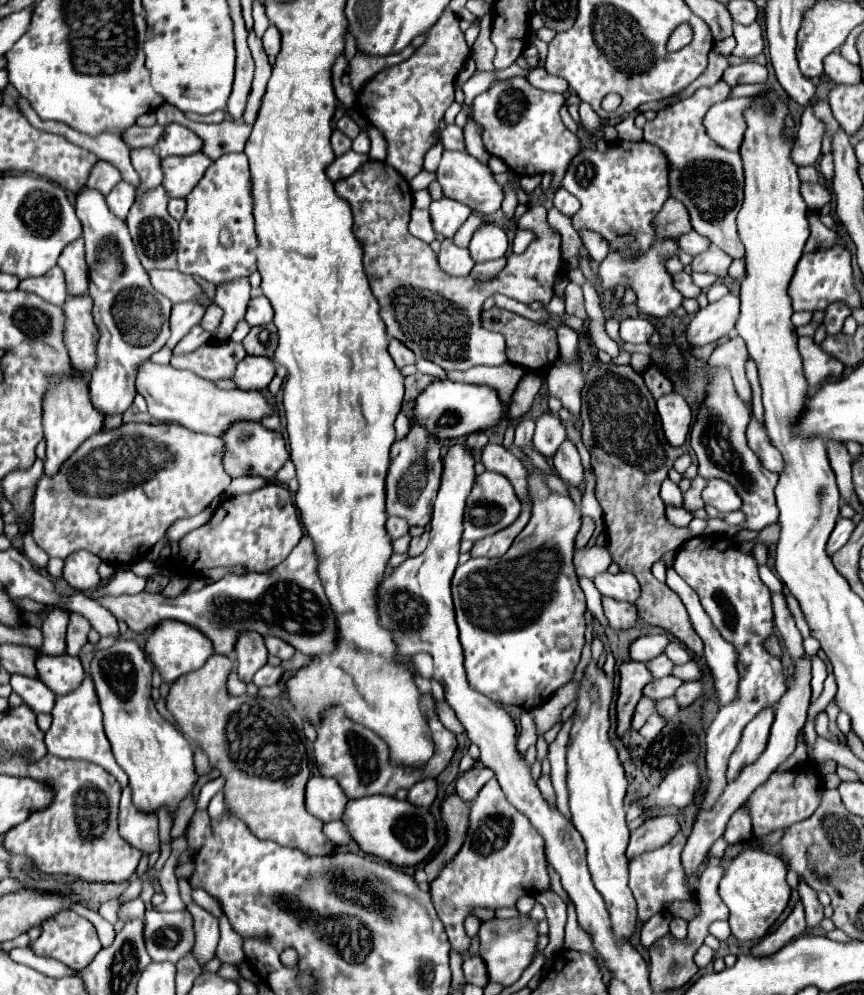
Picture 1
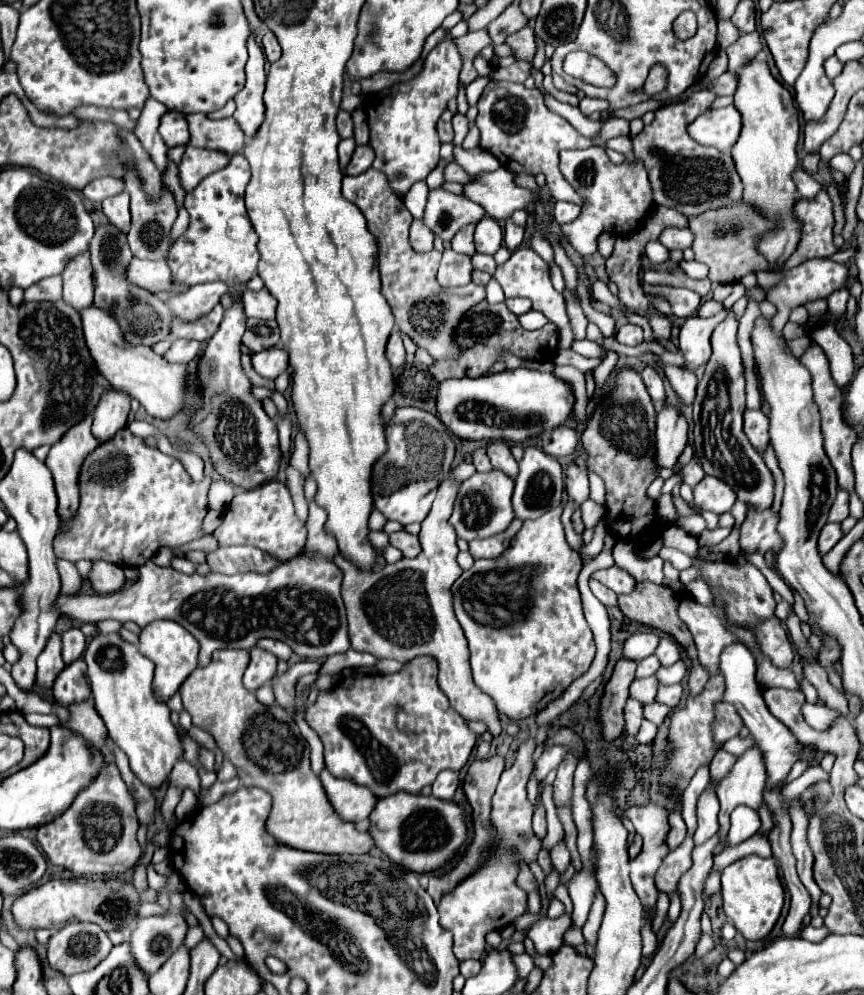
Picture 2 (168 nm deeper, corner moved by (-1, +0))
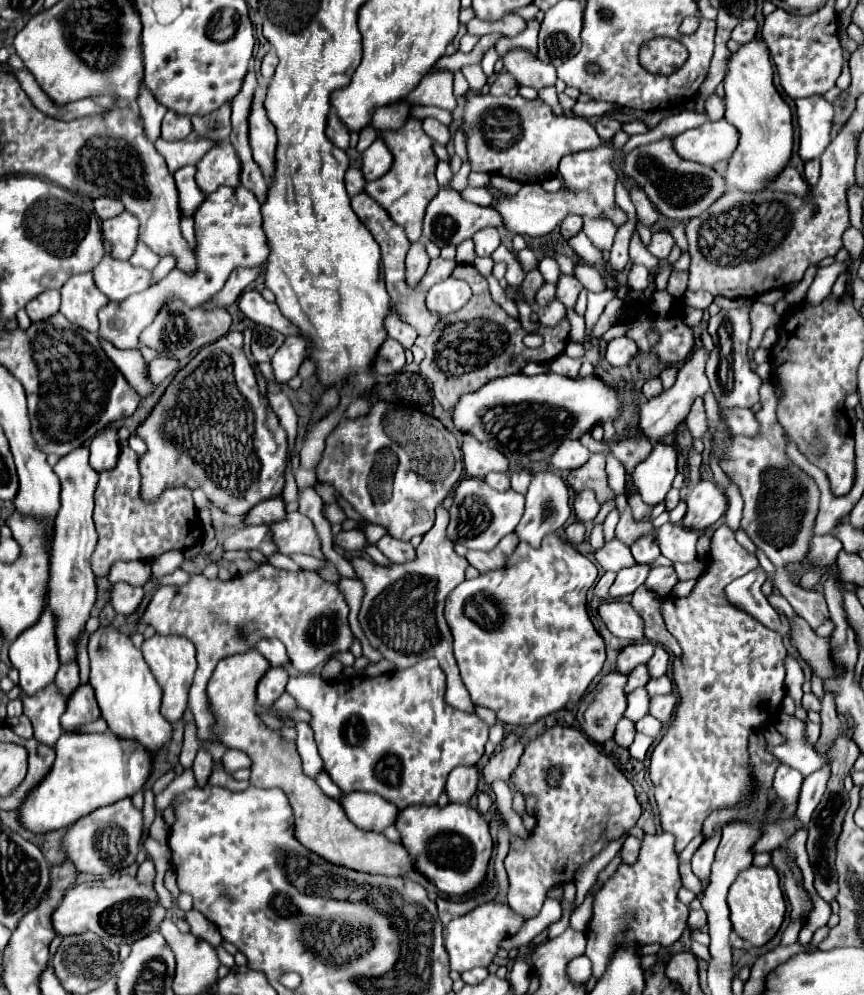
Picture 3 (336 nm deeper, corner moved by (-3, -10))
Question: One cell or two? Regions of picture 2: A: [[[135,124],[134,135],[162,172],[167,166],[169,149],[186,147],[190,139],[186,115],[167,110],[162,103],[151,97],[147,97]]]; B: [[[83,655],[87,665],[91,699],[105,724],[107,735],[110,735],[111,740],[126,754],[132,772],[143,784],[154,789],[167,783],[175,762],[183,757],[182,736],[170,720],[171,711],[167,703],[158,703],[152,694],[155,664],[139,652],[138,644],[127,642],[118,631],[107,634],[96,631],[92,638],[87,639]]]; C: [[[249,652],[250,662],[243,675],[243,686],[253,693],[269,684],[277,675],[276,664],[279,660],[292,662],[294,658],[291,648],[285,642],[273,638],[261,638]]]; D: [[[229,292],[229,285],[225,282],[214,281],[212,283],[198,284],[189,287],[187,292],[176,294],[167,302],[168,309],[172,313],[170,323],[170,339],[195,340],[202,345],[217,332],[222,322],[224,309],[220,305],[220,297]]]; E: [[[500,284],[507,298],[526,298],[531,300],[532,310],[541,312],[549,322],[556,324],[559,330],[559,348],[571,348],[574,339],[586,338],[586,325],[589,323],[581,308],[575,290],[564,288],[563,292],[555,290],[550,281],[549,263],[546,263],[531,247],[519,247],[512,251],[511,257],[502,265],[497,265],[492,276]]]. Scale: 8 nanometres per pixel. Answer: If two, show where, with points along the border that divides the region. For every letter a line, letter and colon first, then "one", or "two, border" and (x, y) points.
A: two, border (167, 110), (159, 118), (158, 132), (168, 149)
B: one
C: two, border (255, 647), (266, 649), (278, 660)
D: two, border (219, 303), (204, 315), (191, 321), (186, 321), (172, 314)
E: two, border (562, 293), (567, 316), (575, 338)

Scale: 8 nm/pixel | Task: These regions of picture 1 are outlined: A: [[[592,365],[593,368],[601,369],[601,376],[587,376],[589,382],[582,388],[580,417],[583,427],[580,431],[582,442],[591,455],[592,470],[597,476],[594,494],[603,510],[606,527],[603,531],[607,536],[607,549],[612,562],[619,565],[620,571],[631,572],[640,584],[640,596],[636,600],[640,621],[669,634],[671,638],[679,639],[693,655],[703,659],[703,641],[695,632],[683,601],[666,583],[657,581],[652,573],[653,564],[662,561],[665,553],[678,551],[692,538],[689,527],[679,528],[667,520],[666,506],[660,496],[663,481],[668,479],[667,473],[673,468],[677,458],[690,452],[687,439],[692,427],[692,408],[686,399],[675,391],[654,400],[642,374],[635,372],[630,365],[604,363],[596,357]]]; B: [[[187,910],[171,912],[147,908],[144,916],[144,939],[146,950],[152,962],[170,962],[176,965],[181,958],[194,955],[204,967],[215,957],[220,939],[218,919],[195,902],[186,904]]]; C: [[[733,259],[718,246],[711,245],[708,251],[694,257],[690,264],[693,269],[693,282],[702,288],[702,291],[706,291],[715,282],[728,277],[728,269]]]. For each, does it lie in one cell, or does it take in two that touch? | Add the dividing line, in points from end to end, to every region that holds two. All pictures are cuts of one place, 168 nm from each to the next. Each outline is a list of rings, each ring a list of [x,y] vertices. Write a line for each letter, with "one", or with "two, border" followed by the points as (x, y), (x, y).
A: two, border (656, 400), (655, 409), (658, 413), (664, 436), (673, 445), (687, 444)
B: two, border (187, 909), (193, 921), (195, 938), (193, 954)
C: two, border (693, 273), (715, 273), (721, 279)

